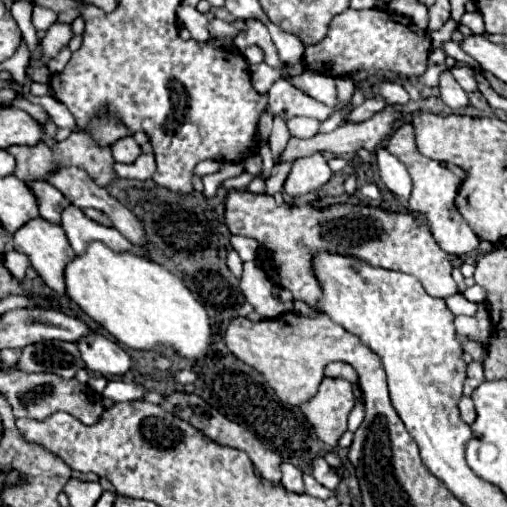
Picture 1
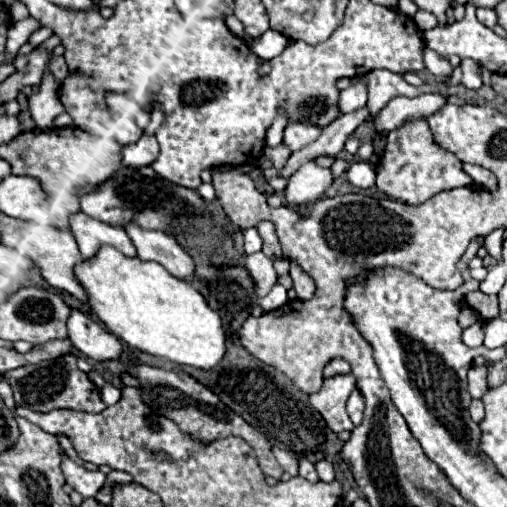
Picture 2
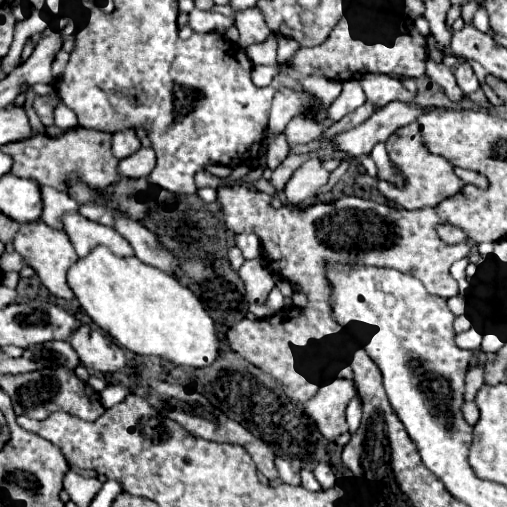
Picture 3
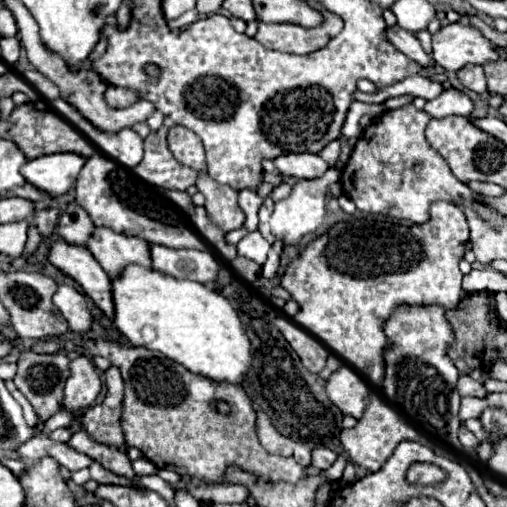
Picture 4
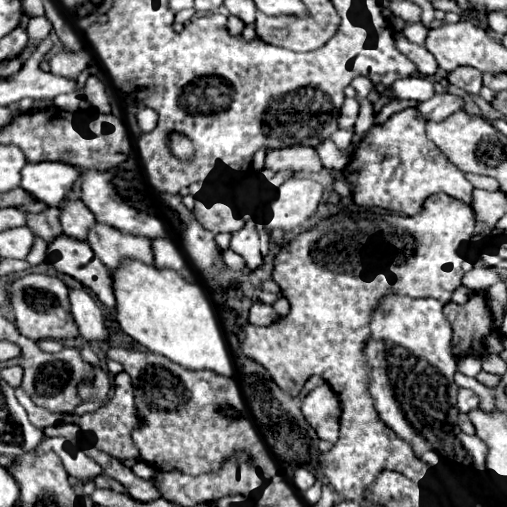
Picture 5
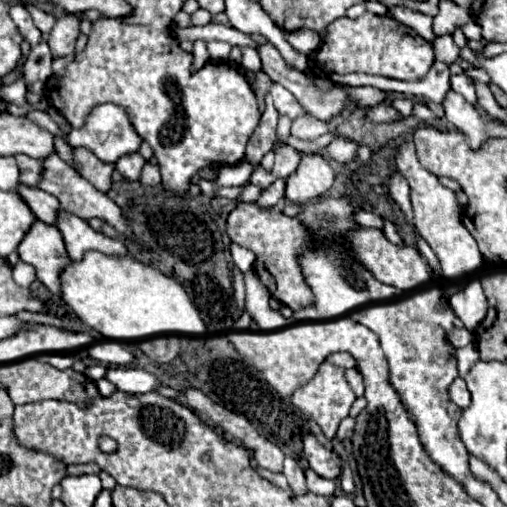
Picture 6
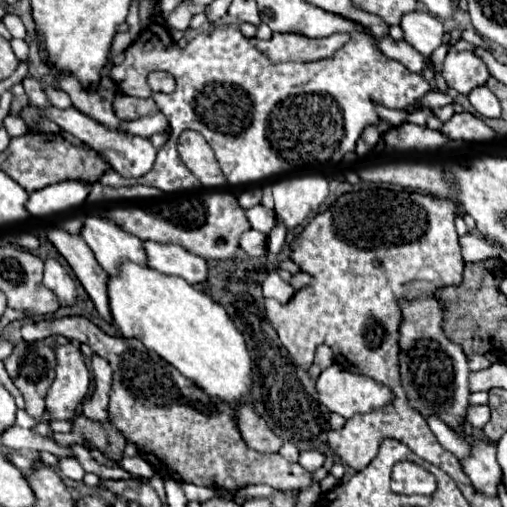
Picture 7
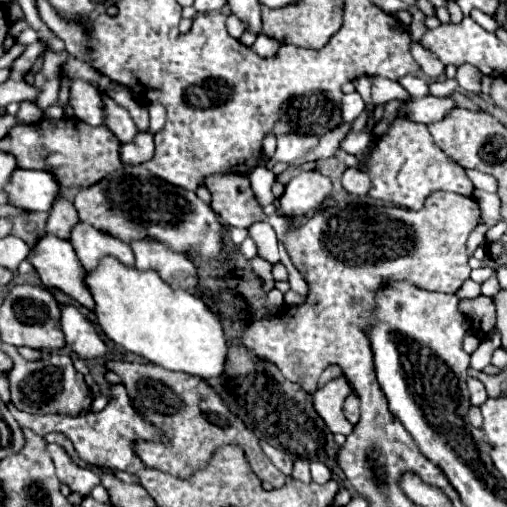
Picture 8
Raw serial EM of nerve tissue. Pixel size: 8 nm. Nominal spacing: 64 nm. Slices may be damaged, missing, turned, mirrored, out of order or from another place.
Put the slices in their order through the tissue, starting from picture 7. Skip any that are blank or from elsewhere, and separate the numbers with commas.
7, 4, 5, 8, 2, 3, 1, 6

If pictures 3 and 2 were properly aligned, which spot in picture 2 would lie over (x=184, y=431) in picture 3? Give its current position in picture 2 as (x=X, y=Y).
(x=187, y=427)

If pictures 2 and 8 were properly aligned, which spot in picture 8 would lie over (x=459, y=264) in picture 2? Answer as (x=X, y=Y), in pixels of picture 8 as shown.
(x=456, y=268)

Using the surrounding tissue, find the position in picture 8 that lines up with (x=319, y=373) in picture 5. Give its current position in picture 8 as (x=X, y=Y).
(x=334, y=364)

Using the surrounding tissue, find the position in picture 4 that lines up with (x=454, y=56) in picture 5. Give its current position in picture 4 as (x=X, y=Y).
(x=456, y=57)

